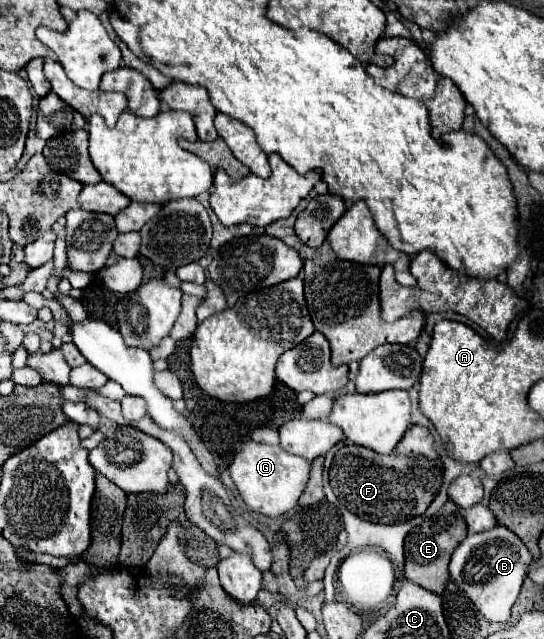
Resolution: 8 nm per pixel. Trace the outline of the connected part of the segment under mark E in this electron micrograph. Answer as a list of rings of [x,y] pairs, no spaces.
[[[448,500],[434,518],[424,520],[416,530],[410,532],[410,538],[406,538],[404,576],[434,594],[442,594],[450,578],[448,574],[450,556],[464,538],[466,538],[466,522],[462,518],[462,512],[452,500]]]

